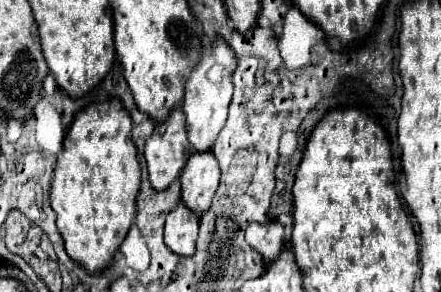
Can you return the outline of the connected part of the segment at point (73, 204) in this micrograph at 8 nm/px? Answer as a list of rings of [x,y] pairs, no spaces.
[[[111,98],[102,103],[90,104],[75,113],[75,119],[67,129],[63,149],[57,155],[55,175],[51,183],[51,207],[57,213],[57,227],[65,241],[67,255],[89,271],[105,269],[111,263],[129,227],[133,225],[141,169],[137,161],[137,149],[131,139],[131,127],[131,117],[125,111],[121,99]]]

